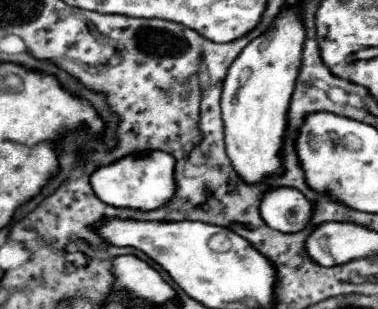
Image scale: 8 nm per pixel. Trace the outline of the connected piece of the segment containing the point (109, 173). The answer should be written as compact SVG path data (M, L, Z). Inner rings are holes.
M152 151L144 157L124 157L108 167L98 169L92 177L92 189L100 197L100 201L114 207L130 207L138 211L152 211L160 205L166 205L176 193L174 179L176 159L164 151Z

